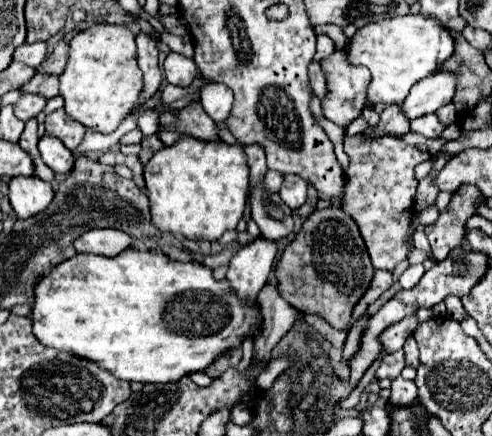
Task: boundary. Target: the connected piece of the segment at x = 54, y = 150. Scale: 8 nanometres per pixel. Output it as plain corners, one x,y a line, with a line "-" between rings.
44,134
38,142
38,150
40,150
44,164
48,164
56,174
68,174
72,170
74,156
64,146
64,142
60,142
60,138

